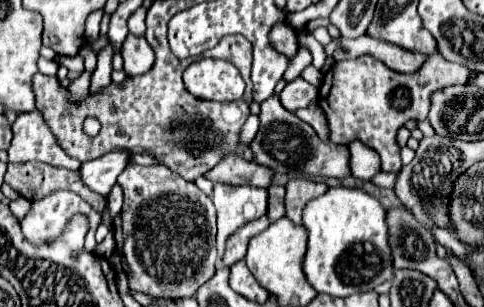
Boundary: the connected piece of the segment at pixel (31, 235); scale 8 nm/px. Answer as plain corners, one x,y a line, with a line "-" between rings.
56,190
42,200
32,202
30,212
20,221
21,230
30,242
42,244
54,240
74,214
84,214
90,220
84,248
93,253
97,244
94,234
100,224
100,214
70,190

